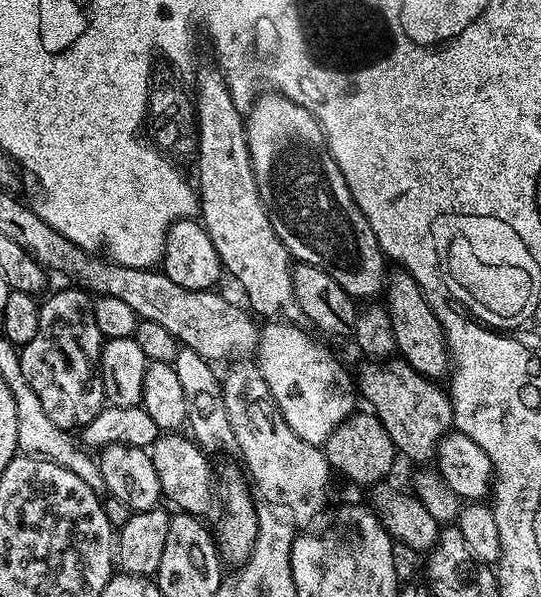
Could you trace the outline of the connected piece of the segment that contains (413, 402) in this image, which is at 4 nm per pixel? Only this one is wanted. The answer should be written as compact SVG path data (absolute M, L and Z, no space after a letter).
M370 360L365 363L359 374L356 374L356 386L366 397L366 402L373 414L381 420L395 451L418 464L435 457L438 452L438 441L451 433L454 425L454 409L450 403L449 393L442 390L433 378L426 378L416 368L401 360Z

